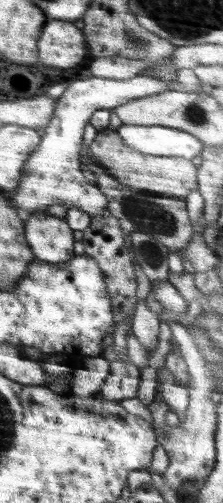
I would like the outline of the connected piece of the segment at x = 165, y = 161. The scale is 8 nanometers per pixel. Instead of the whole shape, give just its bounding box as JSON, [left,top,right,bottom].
[91,131,197,197]

